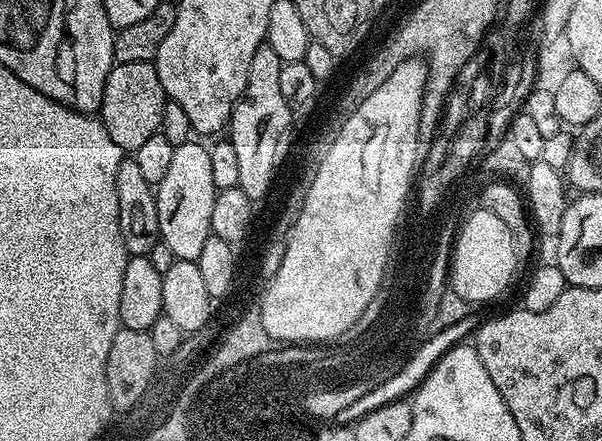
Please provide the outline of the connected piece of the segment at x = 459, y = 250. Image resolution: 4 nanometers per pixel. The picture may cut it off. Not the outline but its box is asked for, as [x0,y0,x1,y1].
[451,207,518,303]

